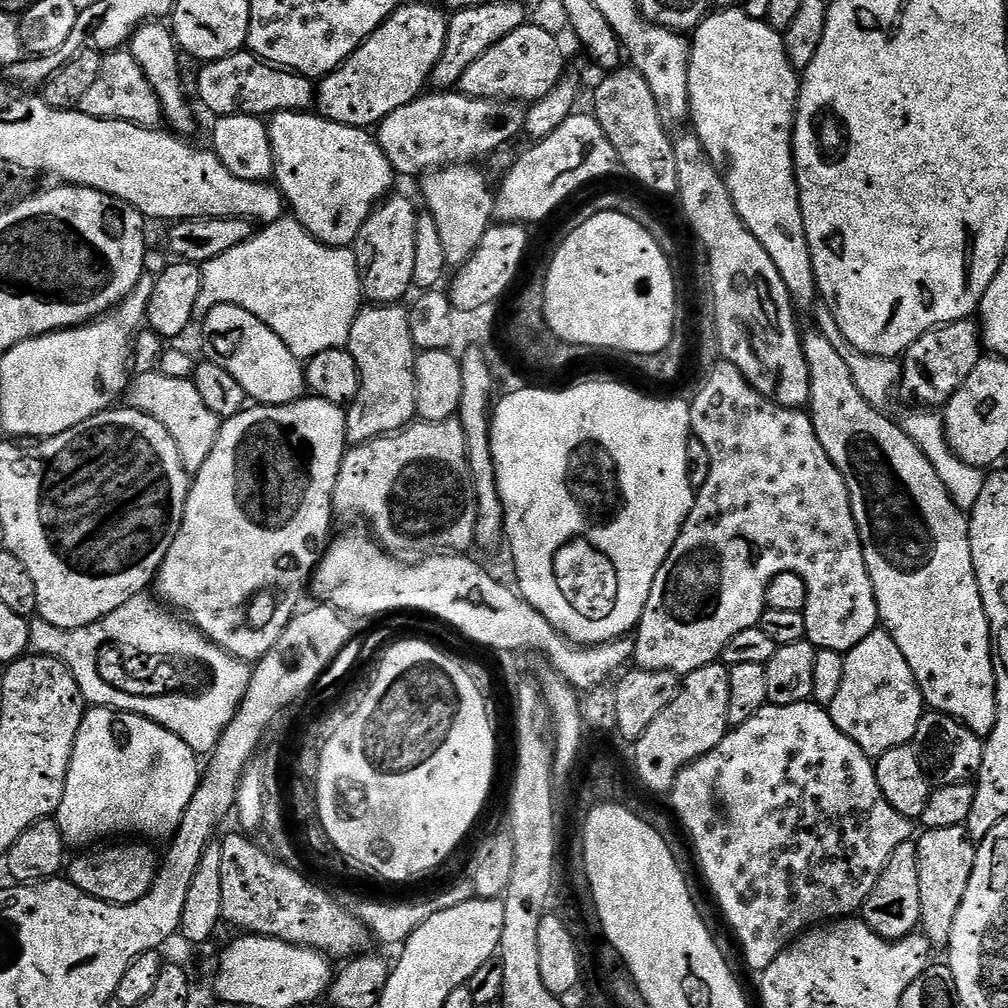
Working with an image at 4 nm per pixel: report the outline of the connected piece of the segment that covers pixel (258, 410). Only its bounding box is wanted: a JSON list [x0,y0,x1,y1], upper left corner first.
[154,394,349,662]

